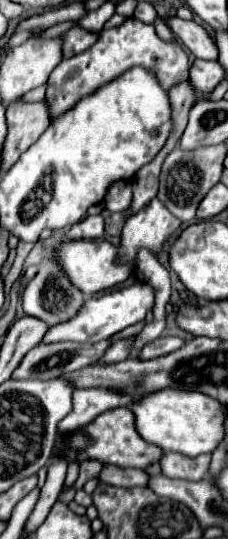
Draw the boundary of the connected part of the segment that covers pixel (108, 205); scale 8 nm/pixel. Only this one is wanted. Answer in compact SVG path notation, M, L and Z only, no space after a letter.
M119 183L119 185L111 185L111 189L107 191L107 197L103 199L103 207L111 213L115 211L127 211L131 205L131 183Z

